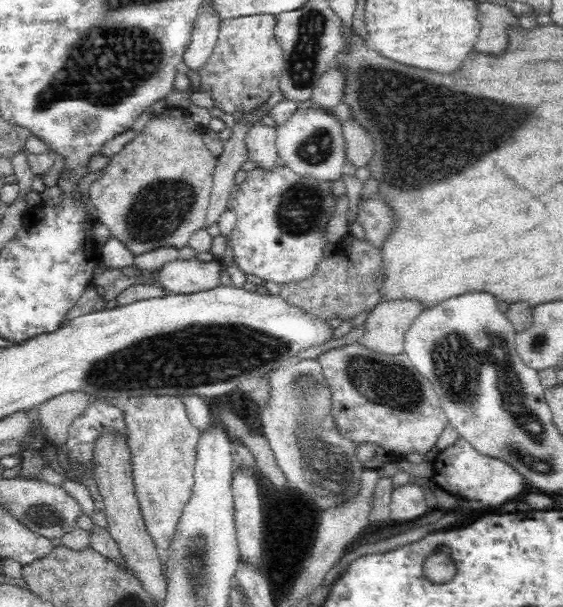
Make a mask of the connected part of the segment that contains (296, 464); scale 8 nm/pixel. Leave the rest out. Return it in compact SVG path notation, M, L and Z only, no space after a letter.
M293 359L269 373L269 376L272 387L271 398L265 406L259 406L257 412L261 420L260 434L268 440L279 468L287 477L287 482L293 489L309 495L321 512L350 502L360 493L360 476L365 468L357 459L356 446L353 442L338 437L335 430L334 418L330 413L329 386L326 385L322 366L317 360L301 360L300 362Z

